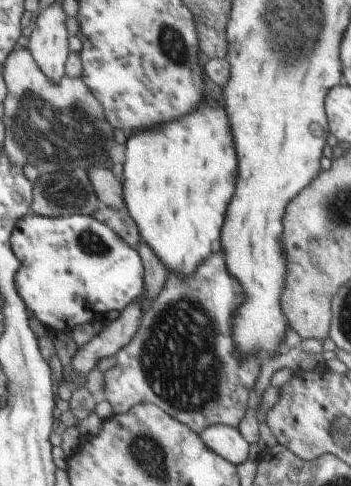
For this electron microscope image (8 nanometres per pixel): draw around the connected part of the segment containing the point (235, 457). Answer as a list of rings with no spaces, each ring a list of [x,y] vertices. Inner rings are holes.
[[[210,424],[197,435],[209,450],[234,466],[246,460],[249,445],[240,436],[237,428],[226,424]]]

